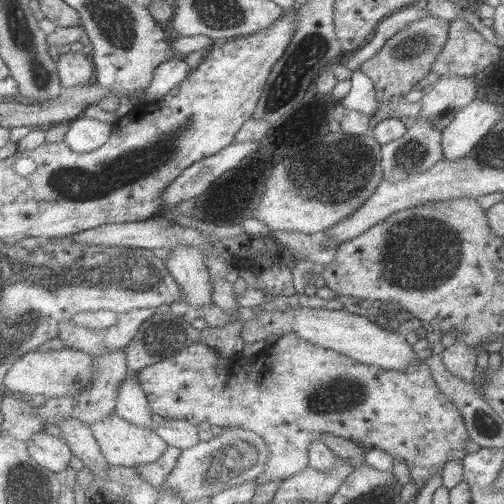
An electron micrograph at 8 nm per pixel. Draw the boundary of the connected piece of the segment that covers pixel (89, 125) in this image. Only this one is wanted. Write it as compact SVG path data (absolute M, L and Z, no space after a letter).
M79 117L71 122L66 142L75 152L91 152L109 142L115 127L113 122Z

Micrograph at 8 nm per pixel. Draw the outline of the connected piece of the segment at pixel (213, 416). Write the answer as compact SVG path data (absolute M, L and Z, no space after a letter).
M288 334L273 344L267 344L251 358L251 364L239 364L239 368L223 368L217 372L215 349L199 340L193 341L177 356L140 371L140 383L157 415L167 419L185 419L196 425L208 422L223 429L246 428L260 434L271 451L267 468L257 479L261 486L269 482L279 484L305 471L310 466L310 446L321 441L324 434L336 434L362 448L378 448L404 460L416 483L429 482L437 472L444 470L447 462L464 460L469 454L467 444L470 434L465 419L452 399L441 392L425 360L405 370L385 369L317 346L298 334Z

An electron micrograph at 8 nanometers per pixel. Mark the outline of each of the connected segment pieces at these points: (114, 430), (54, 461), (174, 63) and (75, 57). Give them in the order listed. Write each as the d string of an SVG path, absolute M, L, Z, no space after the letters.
M117 411L110 415L109 418L96 422L92 426L94 435L99 441L103 454L107 457L107 460L114 466L139 467L151 463L157 462L164 456L165 452L169 448L168 442L165 442L164 438L161 438L155 430L150 428L141 428L118 415Z
M45 431L36 434L27 445L39 465L61 475L69 468L75 455L65 438L46 434Z
M177 58L166 61L155 71L152 85L148 88L145 100L160 100L187 79L189 73L191 73L191 68L189 68L189 64L185 60Z
M81 51L62 54L58 56L56 62L62 85L66 88L83 87L92 82L97 75L94 60L90 54Z

